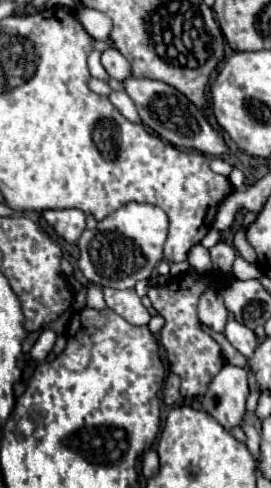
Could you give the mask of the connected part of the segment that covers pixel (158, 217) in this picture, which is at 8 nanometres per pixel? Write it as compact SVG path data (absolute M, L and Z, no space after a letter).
M128 202L110 216L106 216L94 230L84 230L78 240L80 258L78 268L100 288L134 288L136 282L148 280L158 266L162 256L162 246L168 234L168 216L162 208L154 204Z

